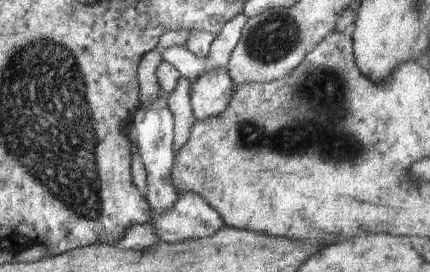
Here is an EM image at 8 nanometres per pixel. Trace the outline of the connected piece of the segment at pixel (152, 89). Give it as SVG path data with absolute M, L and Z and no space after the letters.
M155 49L141 57L137 69L137 80L139 83L139 102L138 107L149 105L162 91L158 86L155 73L159 64L162 62L159 50Z

